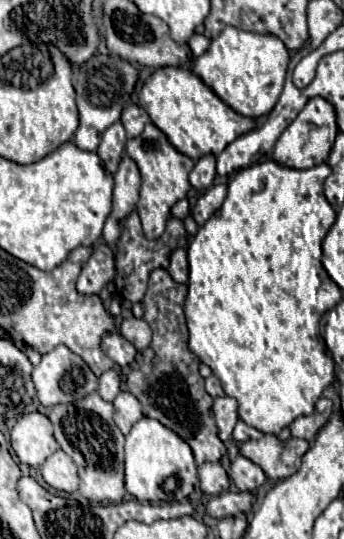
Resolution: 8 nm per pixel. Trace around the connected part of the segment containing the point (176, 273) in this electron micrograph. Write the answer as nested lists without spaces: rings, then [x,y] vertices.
[[[175,249],[171,253],[171,265],[169,265],[169,273],[177,283],[185,283],[189,277],[189,265],[187,265],[187,251],[185,249]]]

